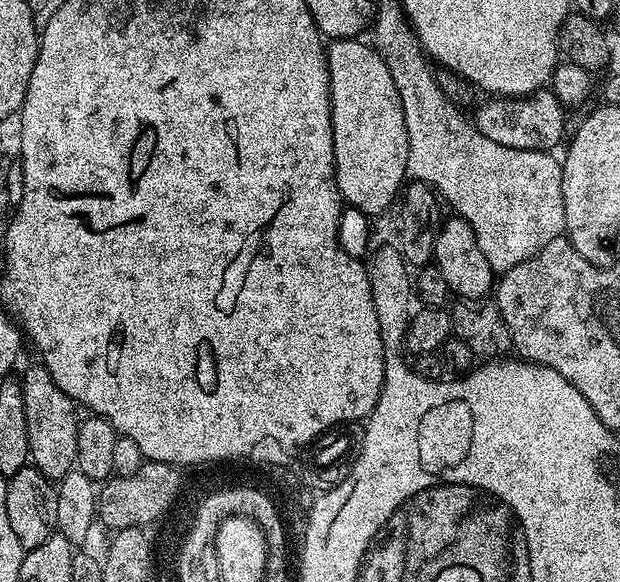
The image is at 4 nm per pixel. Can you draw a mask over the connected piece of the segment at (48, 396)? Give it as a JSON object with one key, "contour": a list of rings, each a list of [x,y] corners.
{"contour":[[[40,362],[34,364],[34,368],[27,369],[25,376],[20,377],[23,406],[27,414],[29,458],[32,467],[39,469],[48,480],[58,482],[75,468],[77,462],[79,408],[70,396],[63,394],[63,390],[55,386],[44,364]]]}

